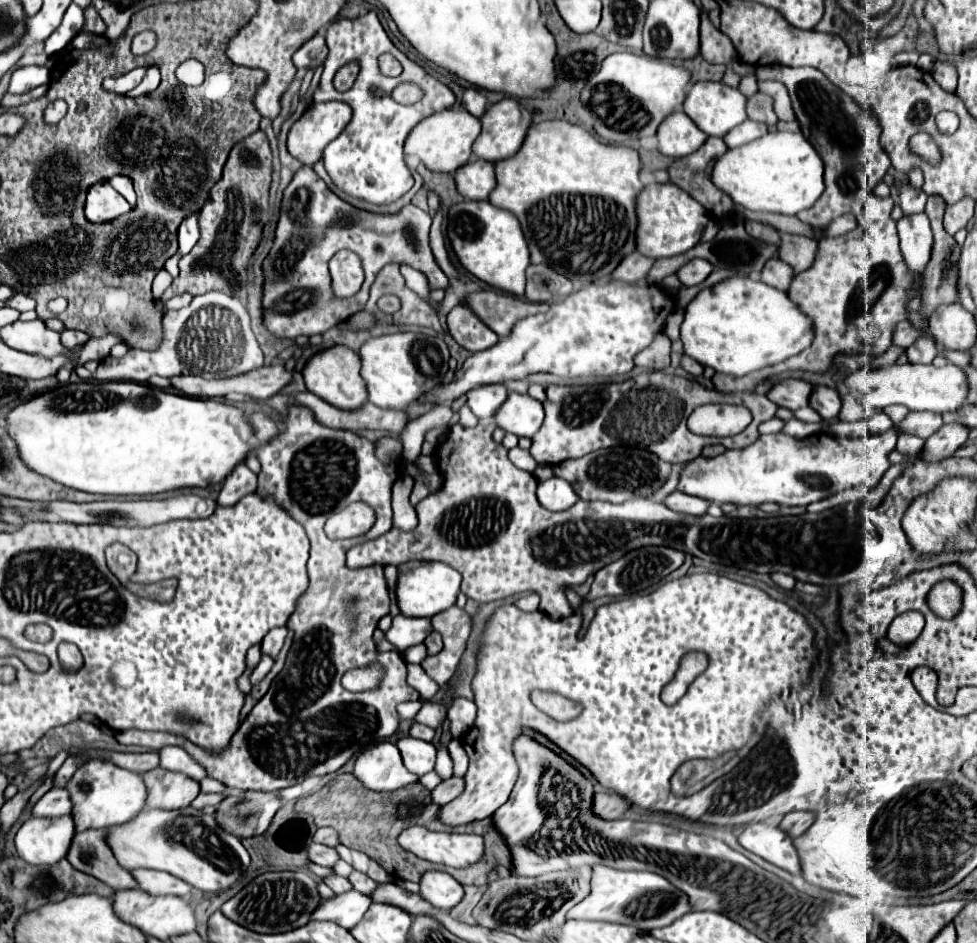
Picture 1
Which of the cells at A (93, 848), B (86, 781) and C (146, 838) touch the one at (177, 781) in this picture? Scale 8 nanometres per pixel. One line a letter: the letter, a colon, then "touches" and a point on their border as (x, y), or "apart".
A: apart
B: touches (146, 789)
C: touches (168, 809)

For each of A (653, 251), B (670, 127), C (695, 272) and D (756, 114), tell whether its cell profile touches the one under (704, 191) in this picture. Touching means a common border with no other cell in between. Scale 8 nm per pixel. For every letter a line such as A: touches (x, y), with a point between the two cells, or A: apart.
A: touches (692, 197)
B: touches (694, 150)
C: apart
D: apart

